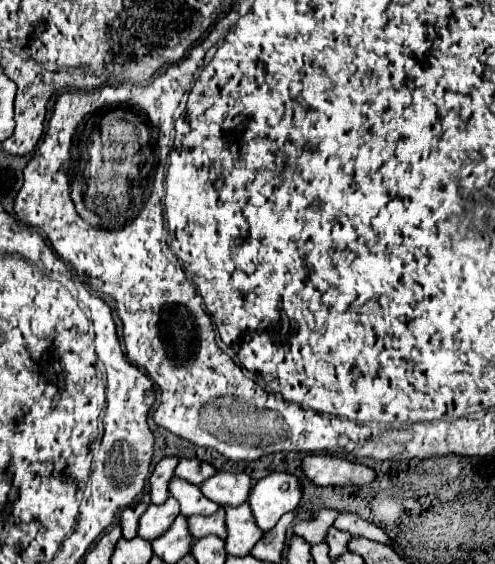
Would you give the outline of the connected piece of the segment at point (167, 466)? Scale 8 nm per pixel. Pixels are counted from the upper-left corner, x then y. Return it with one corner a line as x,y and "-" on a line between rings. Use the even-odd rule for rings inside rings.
170,456
170,458
162,458
156,464
156,468
150,476
150,494
152,494
154,504
164,504
164,500
170,496
168,484
174,478
174,470
176,470
178,462
180,462
178,456

